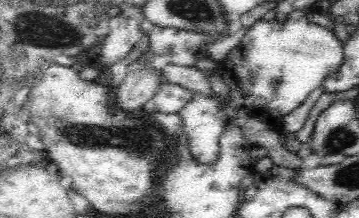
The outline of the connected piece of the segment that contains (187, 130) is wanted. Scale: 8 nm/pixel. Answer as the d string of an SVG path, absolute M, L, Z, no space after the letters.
M219 96L192 98L191 102L177 113L180 116L180 125L182 125L183 136L187 140L189 151L200 164L212 166L220 158L224 124L231 123L222 111L224 103L225 100L220 99Z

